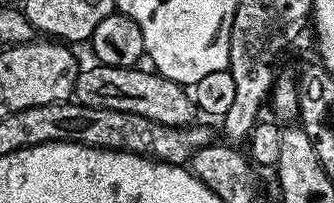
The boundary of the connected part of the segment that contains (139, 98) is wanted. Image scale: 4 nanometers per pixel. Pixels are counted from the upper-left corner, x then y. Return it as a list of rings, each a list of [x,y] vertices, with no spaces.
[[[84,66],[75,82],[74,102],[84,103],[93,109],[121,109],[121,113],[137,113],[149,117],[149,121],[161,121],[161,125],[186,127],[196,122],[195,100],[184,84],[160,75],[154,69],[142,71],[142,66],[134,67]]]

